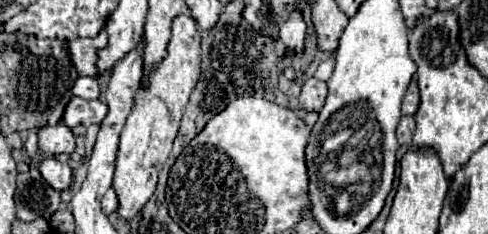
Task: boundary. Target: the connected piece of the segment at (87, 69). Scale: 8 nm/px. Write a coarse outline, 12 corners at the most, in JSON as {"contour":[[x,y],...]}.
{"contour":[[107,31],[69,41],[79,75],[99,77],[97,53],[107,47]]}

